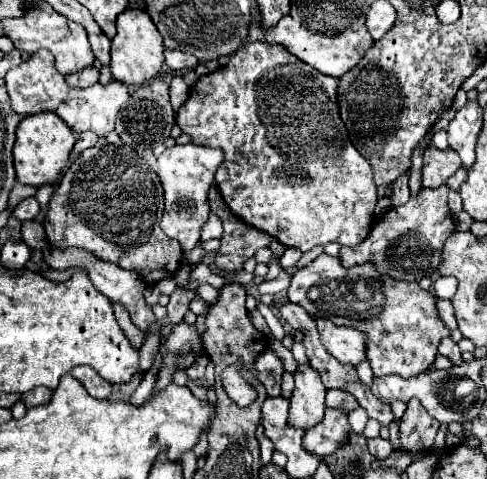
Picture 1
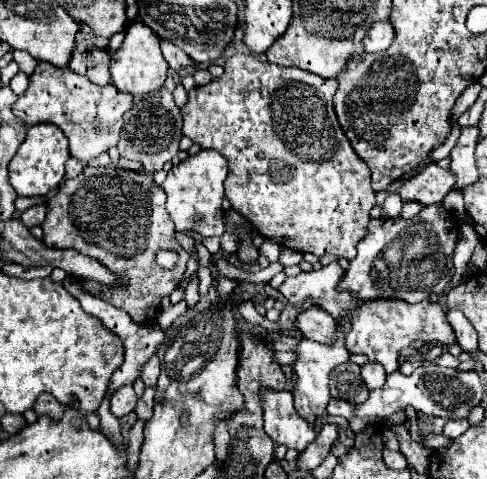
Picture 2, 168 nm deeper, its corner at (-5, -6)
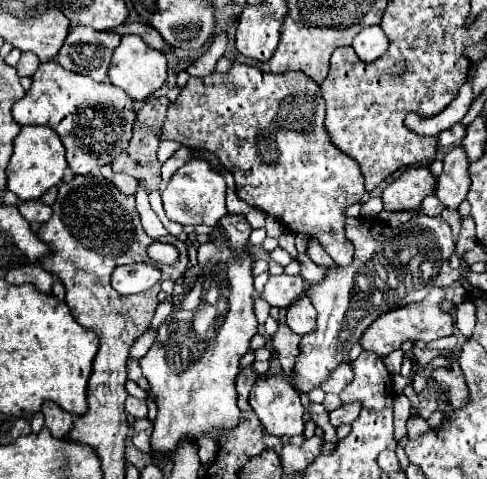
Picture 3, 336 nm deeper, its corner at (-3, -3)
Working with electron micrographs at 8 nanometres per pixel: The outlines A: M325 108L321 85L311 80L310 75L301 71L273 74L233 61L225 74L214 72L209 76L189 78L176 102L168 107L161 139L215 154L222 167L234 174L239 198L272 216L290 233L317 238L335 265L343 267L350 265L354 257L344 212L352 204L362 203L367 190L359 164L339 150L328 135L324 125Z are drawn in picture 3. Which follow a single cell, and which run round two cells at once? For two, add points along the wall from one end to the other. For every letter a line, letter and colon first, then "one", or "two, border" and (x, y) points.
A: one

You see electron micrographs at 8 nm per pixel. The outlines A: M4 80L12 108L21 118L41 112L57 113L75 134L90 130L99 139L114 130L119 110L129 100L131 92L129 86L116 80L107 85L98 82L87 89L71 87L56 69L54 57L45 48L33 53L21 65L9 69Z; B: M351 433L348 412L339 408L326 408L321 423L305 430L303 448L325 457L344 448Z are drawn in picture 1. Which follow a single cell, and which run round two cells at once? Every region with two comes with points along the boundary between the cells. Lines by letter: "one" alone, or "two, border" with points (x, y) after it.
A: one
B: one

